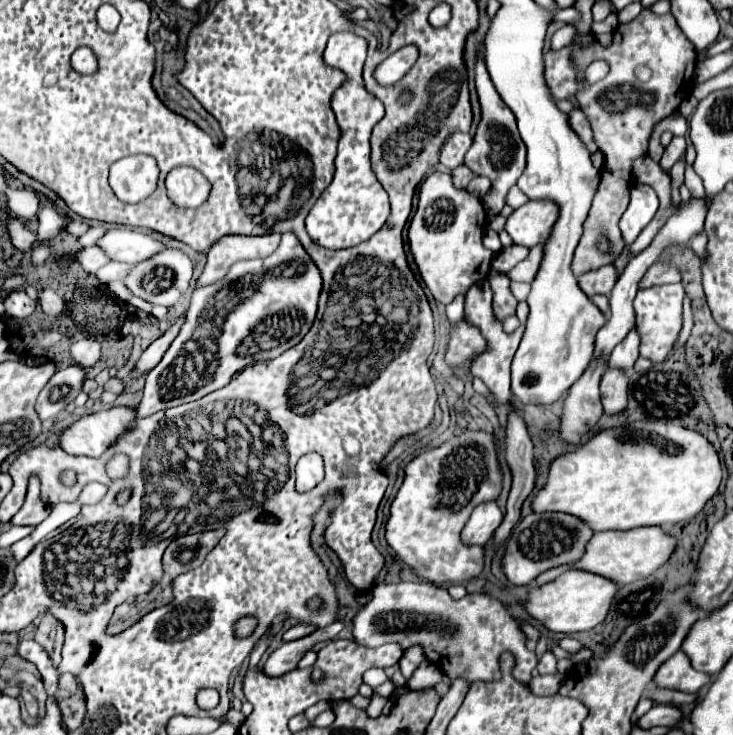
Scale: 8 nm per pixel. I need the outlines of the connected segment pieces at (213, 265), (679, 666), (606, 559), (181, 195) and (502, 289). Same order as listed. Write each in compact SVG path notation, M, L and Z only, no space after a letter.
M229 234L217 240L207 254L207 266L197 280L197 286L205 286L223 278L231 264L239 260L265 258L279 246L279 234L269 236L237 236Z
M679 650L669 660L665 660L661 664L661 668L657 670L653 682L659 684L659 686L673 688L673 690L697 694L697 692L705 690L705 686L709 686L711 676L705 674L705 672L697 672L691 666L689 656L683 650Z
M641 526L641 528L625 530L625 532L613 532L613 530L597 532L591 538L585 556L575 564L575 568L597 572L597 574L617 582L619 586L625 586L625 584L651 576L657 568L661 568L665 562L669 562L675 548L677 548L675 536L667 534L661 526Z
M179 166L167 174L165 180L169 198L183 208L196 208L204 203L211 192L211 184L201 172L191 166Z
M497 276L497 278L491 278L489 282L493 284L493 314L499 322L503 322L507 316L515 314L517 298L509 288L507 276Z

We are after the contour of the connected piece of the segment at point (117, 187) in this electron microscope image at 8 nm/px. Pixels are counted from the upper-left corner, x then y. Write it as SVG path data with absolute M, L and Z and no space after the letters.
M147 154L117 160L109 170L109 186L121 202L141 202L157 187L158 166Z

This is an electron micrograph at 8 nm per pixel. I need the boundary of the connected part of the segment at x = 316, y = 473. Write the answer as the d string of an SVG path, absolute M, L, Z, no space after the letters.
M305 454L297 462L297 492L309 492L323 480L323 460L319 454Z

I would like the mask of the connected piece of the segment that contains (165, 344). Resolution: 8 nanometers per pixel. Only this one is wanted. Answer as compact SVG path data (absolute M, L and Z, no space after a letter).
M181 316L179 318L179 322L177 324L173 324L161 338L157 338L145 352L143 352L143 356L141 356L141 360L139 360L139 364L137 364L137 370L133 372L133 376L137 376L137 374L141 374L141 372L147 372L147 370L151 370L153 366L157 366L157 362L163 358L163 354L165 354L165 350L169 348L169 344L173 342L173 338L177 336L177 332L179 332L179 328L181 328L181 324L183 324L183 320L185 320L185 316Z

